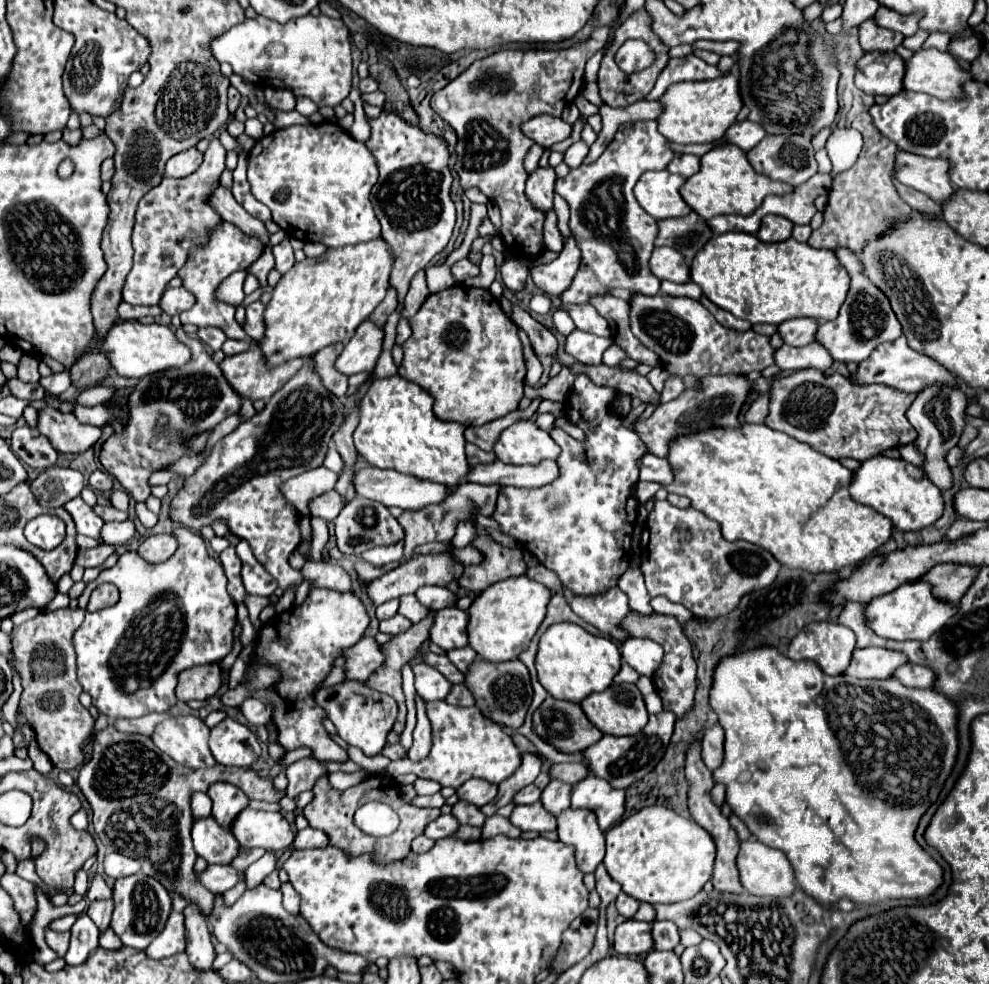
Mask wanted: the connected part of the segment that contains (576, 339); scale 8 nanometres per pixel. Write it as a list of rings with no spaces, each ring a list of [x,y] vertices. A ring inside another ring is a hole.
[[[575,329],[567,337],[567,353],[583,365],[599,365],[603,353],[611,347],[611,339]]]

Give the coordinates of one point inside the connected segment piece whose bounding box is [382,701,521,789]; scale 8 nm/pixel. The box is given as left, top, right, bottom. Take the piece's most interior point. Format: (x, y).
(465, 745)

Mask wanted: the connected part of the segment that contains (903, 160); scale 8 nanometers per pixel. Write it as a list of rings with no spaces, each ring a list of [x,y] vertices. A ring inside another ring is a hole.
[[[897,151],[893,175],[903,185],[909,185],[929,195],[933,201],[943,203],[955,191],[947,169],[949,169],[949,163],[945,159],[925,159],[913,153]]]

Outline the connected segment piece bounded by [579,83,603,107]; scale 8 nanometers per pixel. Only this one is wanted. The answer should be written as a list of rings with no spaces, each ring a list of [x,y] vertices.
[[[585,83],[579,95],[585,97],[587,101],[591,101],[591,103],[597,105],[597,107],[603,105],[603,101],[601,101],[601,97],[599,97],[599,87],[597,87],[597,83]]]

